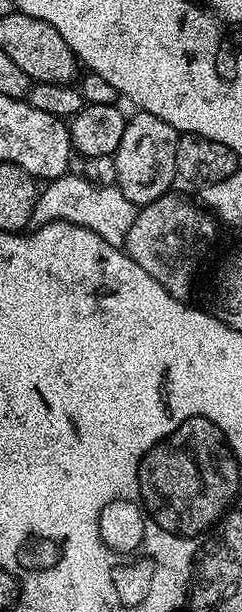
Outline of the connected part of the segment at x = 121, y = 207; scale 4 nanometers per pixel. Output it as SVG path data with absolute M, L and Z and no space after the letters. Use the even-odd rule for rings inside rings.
M68 173L60 179L52 179L47 187L35 196L35 208L31 214L31 223L42 225L44 223L56 223L59 219L66 223L76 223L85 229L93 229L97 237L105 237L105 241L116 245L127 242L127 234L133 225L137 214L135 204L125 197L125 193L119 191L118 186L102 187L99 183L90 183L79 175Z

